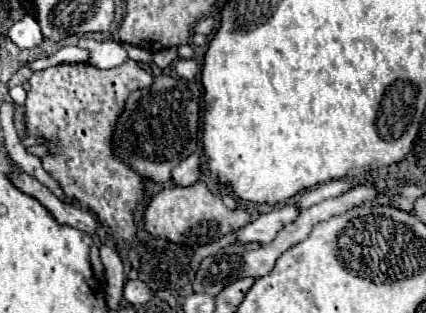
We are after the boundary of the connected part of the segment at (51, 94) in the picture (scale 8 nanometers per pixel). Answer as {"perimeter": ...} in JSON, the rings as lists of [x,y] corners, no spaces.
{"perimeter":[[[126,60],[120,68],[110,68],[110,70],[100,70],[87,62],[63,63],[32,74],[30,78],[32,88],[24,104],[26,134],[34,138],[40,136],[46,140],[44,146],[48,148],[48,154],[42,158],[44,170],[60,184],[68,202],[78,204],[84,210],[90,210],[102,226],[116,230],[124,240],[132,240],[136,234],[134,210],[142,198],[144,186],[142,186],[142,178],[136,176],[136,172],[132,172],[126,164],[112,160],[110,140],[112,140],[112,128],[124,108],[124,100],[128,98],[128,94],[132,90],[146,88],[150,84],[152,84],[152,76],[134,60]]]}

